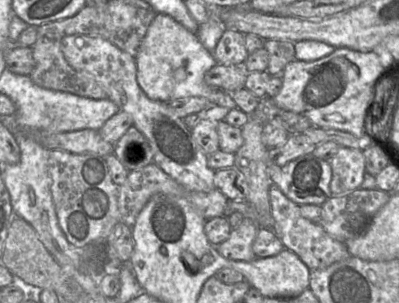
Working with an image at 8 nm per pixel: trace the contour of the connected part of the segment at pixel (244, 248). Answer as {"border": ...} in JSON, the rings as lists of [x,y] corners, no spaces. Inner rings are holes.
{"border":[[[244,217],[241,224],[231,230],[228,239],[214,247],[226,259],[251,261],[256,258],[252,245],[258,228],[252,220]]]}

